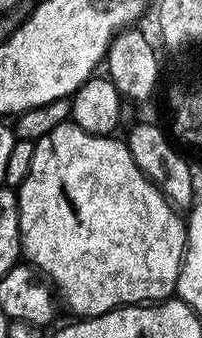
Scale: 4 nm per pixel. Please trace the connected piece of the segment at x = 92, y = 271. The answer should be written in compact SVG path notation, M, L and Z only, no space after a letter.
M73 123L56 126L54 130L48 131L46 135L34 142L32 167L28 171L28 175L22 180L22 184L16 189L22 251L25 260L37 269L39 274L49 278L61 304L63 301L75 313L73 316L78 319L99 317L113 309L120 309L123 305L157 303L173 298L178 288L178 276L180 275L182 260L186 254L186 223L183 214L178 214L181 212L171 205L170 200L142 174L140 167L136 167L136 159L132 159L125 140L118 138L117 141L116 138L117 136L114 135L101 137L95 133L89 133Z

